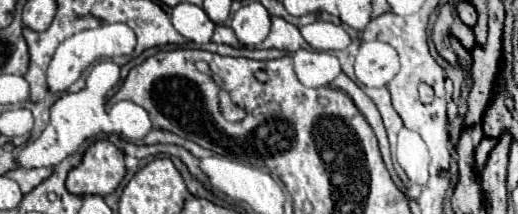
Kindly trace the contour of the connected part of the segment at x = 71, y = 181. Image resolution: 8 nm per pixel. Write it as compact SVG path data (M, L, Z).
M97 140L87 148L83 162L69 172L67 190L75 196L107 196L125 176L125 154L109 140Z

